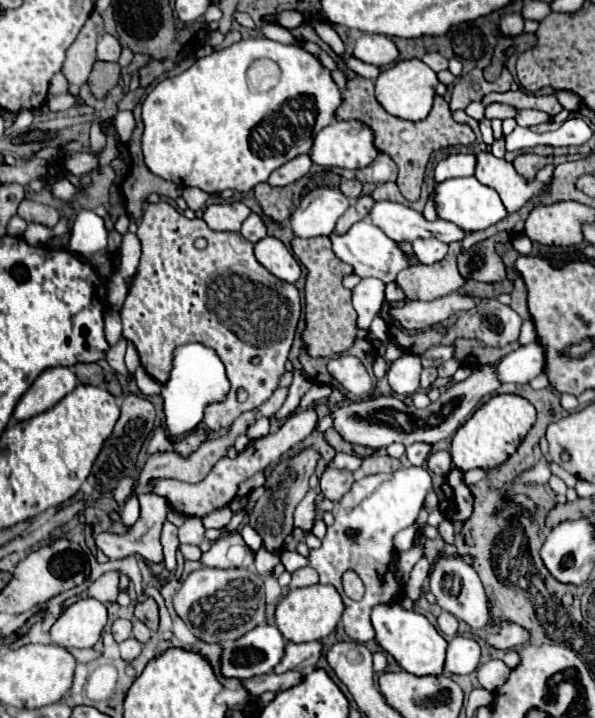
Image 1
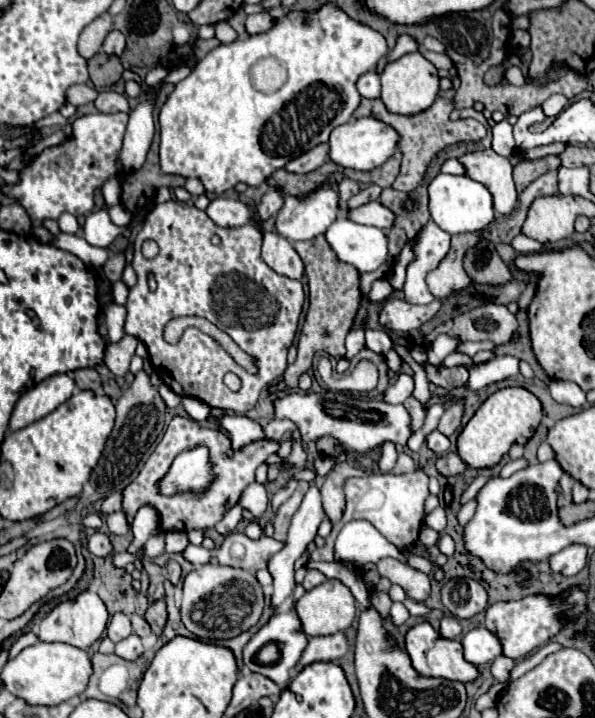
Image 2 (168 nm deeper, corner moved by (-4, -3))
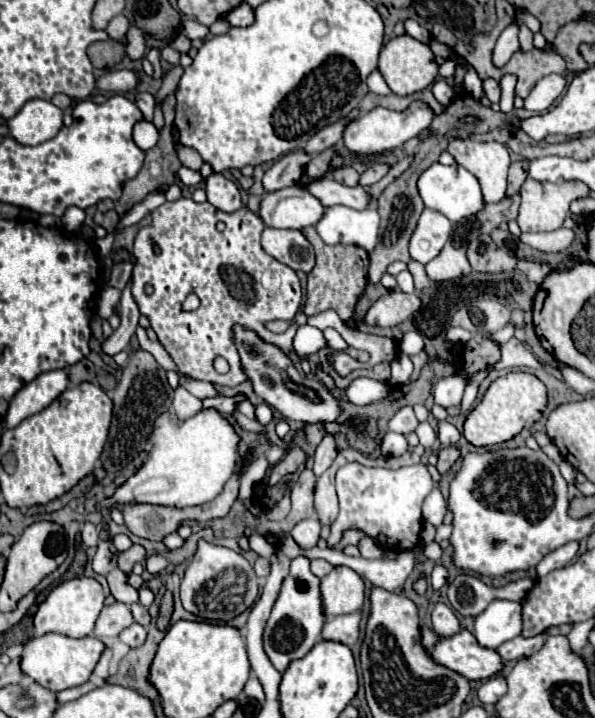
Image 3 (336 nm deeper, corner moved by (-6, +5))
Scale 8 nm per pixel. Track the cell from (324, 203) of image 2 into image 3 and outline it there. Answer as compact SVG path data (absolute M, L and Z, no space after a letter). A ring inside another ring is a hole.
M286 187L266 193L260 201L260 217L268 227L298 229L318 225L326 207L302 187Z

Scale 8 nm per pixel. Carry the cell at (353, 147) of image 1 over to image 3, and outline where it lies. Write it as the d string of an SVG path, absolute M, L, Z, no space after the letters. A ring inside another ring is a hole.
M420 101L412 103L402 113L390 111L384 107L374 107L370 113L364 113L364 115L348 121L348 125L344 129L344 145L356 155L378 155L378 153L390 151L394 147L400 147L402 143L406 143L412 137L418 137L420 131L430 127L432 117L434 117L434 113L430 111L430 107L426 107Z

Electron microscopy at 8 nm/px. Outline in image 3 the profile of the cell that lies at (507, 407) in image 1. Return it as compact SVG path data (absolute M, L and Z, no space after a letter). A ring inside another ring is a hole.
M508 373L498 377L488 391L484 393L482 401L476 409L466 417L464 423L464 437L476 447L490 447L504 441L510 441L518 435L524 427L532 427L546 407L546 387L544 383L532 373Z

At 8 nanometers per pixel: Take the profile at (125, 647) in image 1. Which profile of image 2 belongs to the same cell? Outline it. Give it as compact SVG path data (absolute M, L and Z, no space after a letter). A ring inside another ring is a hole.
M132 633L128 639L122 639L120 643L116 643L116 655L122 657L122 659L134 661L142 653L144 653L144 647L142 647L142 641L140 641L140 637L136 633Z

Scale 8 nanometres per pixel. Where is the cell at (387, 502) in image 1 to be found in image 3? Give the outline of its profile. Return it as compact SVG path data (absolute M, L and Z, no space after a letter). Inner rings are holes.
M348 463L344 467L338 469L336 473L336 491L338 491L338 499L340 499L340 515L338 519L330 525L330 537L328 537L328 547L334 547L342 533L350 527L362 529L366 531L374 541L378 541L382 547L386 549L394 549L396 553L406 551L406 549L414 549L416 545L420 545L420 529L422 529L422 503L426 499L426 495L434 489L432 477L426 469L426 465L418 463L418 465L410 465L410 467L400 467L396 471L392 469L380 469L380 467L364 467L360 463Z

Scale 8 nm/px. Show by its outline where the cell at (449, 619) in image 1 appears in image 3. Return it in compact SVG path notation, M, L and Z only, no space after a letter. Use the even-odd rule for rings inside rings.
M438 603L434 607L434 611L432 611L432 629L440 637L450 637L450 635L456 635L460 631L460 623L458 623L454 611L448 605Z

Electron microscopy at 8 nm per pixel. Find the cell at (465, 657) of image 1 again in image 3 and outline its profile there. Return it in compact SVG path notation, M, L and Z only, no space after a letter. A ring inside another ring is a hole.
M492 601L474 619L474 637L486 649L498 649L522 631L522 607L516 601Z

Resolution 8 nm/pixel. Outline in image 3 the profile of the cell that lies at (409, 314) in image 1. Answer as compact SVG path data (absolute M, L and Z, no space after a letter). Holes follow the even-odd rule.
M400 289L388 291L382 295L366 313L366 323L368 325L378 325L378 327L394 327L406 321L406 317L414 315L422 307L420 295L404 293Z

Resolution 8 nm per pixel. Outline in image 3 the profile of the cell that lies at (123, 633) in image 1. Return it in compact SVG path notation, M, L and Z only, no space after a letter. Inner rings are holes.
M114 601L112 605L106 605L102 609L94 633L98 637L118 637L132 623L134 623L134 617L130 613L130 607L120 601Z

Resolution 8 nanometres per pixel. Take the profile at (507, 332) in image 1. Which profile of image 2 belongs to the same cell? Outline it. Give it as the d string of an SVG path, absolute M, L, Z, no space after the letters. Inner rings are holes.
M488 303L442 323L430 333L430 339L434 339L440 333L448 333L458 337L460 341L490 339L496 345L504 345L512 339L512 333L516 329L518 329L518 321L504 305Z

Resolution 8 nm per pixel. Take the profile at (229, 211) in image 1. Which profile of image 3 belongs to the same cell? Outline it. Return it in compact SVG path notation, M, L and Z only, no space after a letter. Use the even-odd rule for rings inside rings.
M212 173L206 179L206 195L208 195L208 201L224 213L232 213L232 211L238 211L242 207L238 187L224 175Z

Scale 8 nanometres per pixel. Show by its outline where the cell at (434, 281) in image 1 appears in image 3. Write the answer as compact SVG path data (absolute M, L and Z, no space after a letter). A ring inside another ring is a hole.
M450 241L450 249L442 249L440 255L426 265L426 275L430 281L436 281L436 283L452 281L452 279L470 275L470 263L464 261L464 255L452 253L452 241Z

